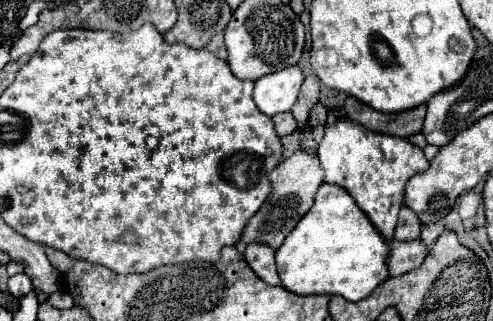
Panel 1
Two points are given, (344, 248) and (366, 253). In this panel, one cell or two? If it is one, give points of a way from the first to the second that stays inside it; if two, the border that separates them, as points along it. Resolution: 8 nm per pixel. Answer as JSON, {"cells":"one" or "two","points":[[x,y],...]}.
{"cells":"one","points":[[355,253]]}

